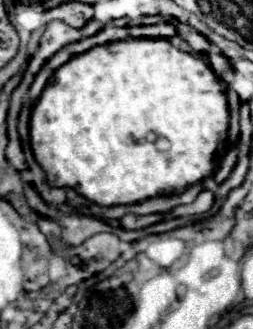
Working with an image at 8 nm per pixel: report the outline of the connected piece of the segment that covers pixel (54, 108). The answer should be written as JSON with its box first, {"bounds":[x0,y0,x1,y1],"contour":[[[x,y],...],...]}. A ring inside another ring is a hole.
{"bounds":[30,39,228,205],"contour":[[[126,39],[126,41],[114,41],[106,45],[98,45],[82,55],[74,55],[68,63],[64,63],[48,81],[44,87],[38,103],[32,109],[30,117],[30,145],[34,151],[36,161],[46,173],[46,179],[52,187],[72,187],[76,193],[86,197],[88,201],[94,201],[98,205],[134,205],[142,203],[150,197],[158,195],[172,195],[182,193],[186,187],[210,177],[220,161],[222,155],[222,143],[226,141],[228,133],[228,105],[226,95],[222,91],[220,79],[214,75],[214,71],[200,59],[192,57],[190,53],[184,53],[176,49],[168,39]]]}

